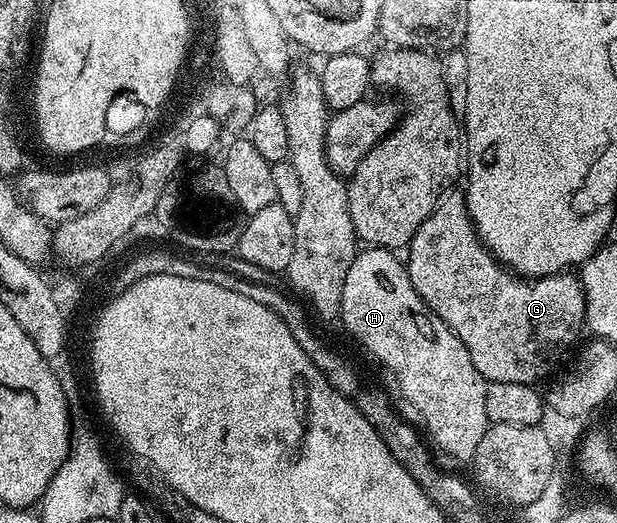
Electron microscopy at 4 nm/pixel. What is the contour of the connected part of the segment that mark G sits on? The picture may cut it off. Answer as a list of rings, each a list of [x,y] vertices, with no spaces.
[[[453,190],[442,195],[435,210],[415,230],[407,245],[407,267],[411,286],[427,302],[427,306],[447,327],[456,334],[459,342],[467,346],[475,370],[487,382],[523,382],[536,385],[557,363],[561,355],[572,346],[585,322],[585,291],[580,279],[572,271],[560,272],[558,276],[526,278],[509,271],[499,264],[485,248],[465,205],[465,197]]]

